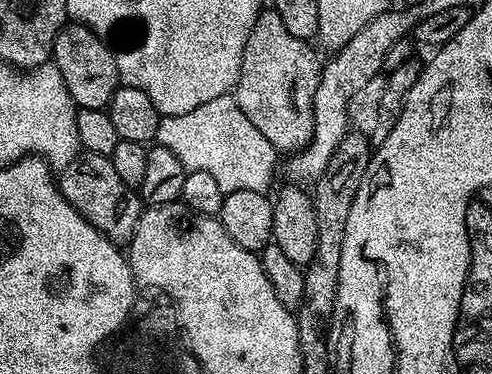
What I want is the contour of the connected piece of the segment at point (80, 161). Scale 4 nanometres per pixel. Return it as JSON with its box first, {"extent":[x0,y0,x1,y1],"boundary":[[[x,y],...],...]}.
{"extent":[58,151,142,245],"boundary":[[[89,151],[76,155],[70,165],[62,168],[58,175],[58,186],[62,197],[74,205],[74,209],[94,229],[98,229],[117,245],[124,245],[131,240],[136,231],[136,222],[142,210],[142,200],[133,188],[118,177],[111,158],[106,155],[95,155]]]}

